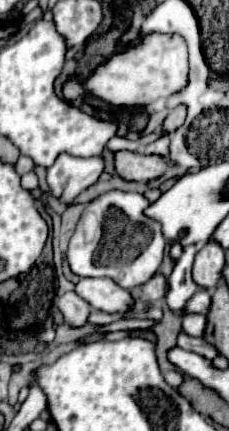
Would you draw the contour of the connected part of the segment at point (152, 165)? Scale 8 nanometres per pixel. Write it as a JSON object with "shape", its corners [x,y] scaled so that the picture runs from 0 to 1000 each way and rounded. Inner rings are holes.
{"shape":[[[572,350],[502,355],[502,397],[555,420],[668,420],[694,415],[738,374],[694,360],[616,360]]]}

